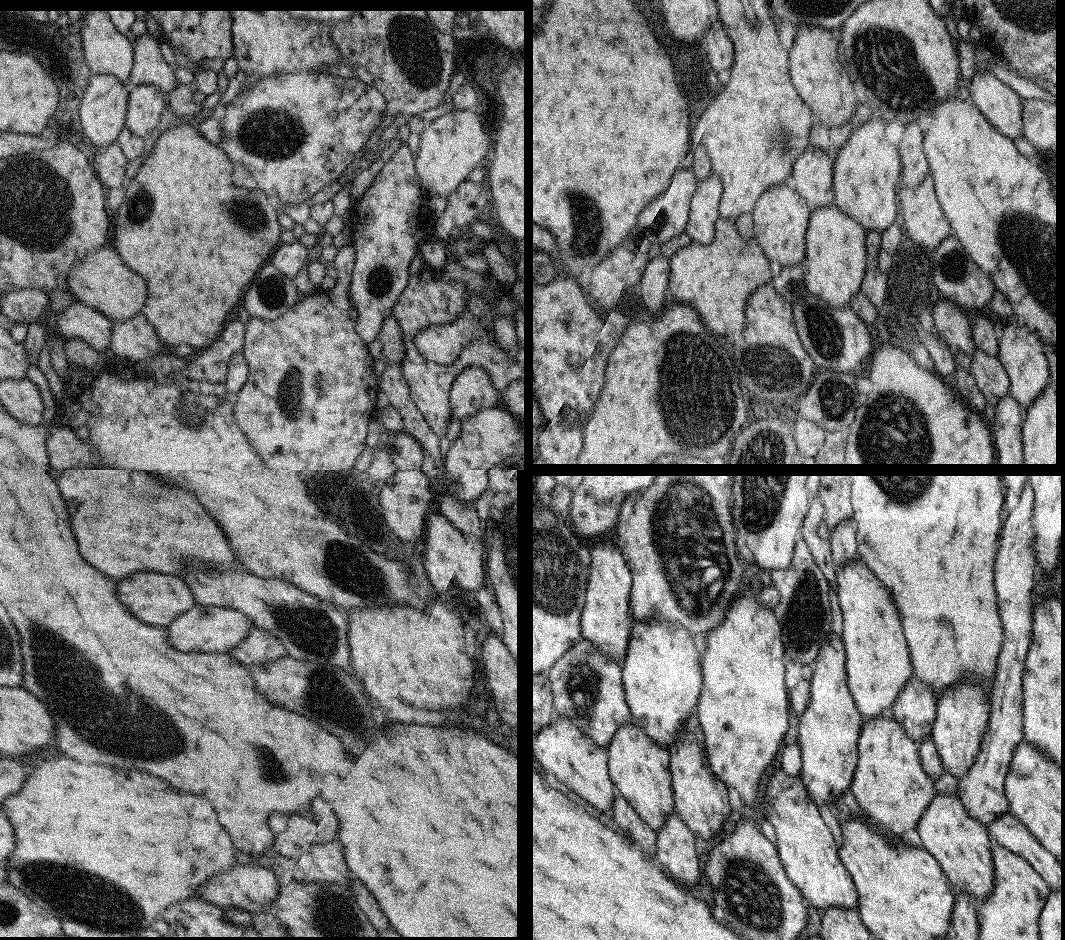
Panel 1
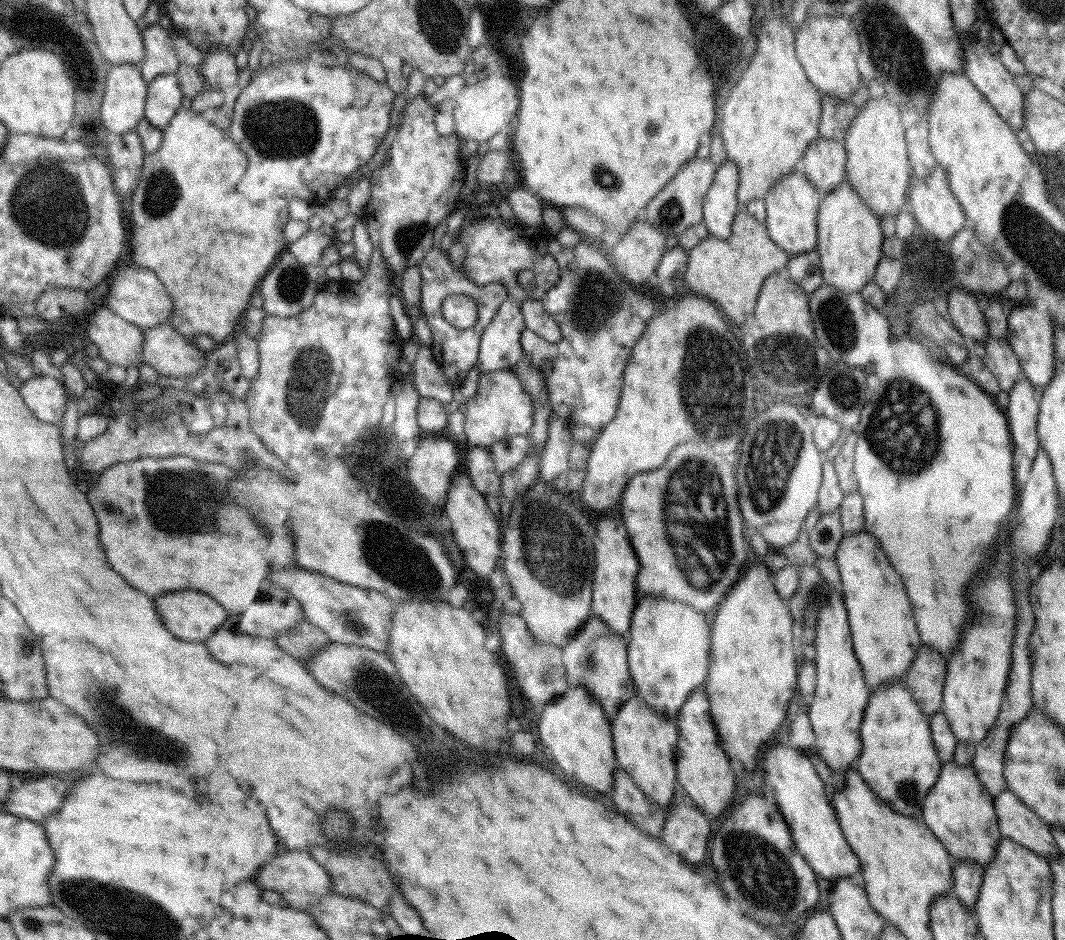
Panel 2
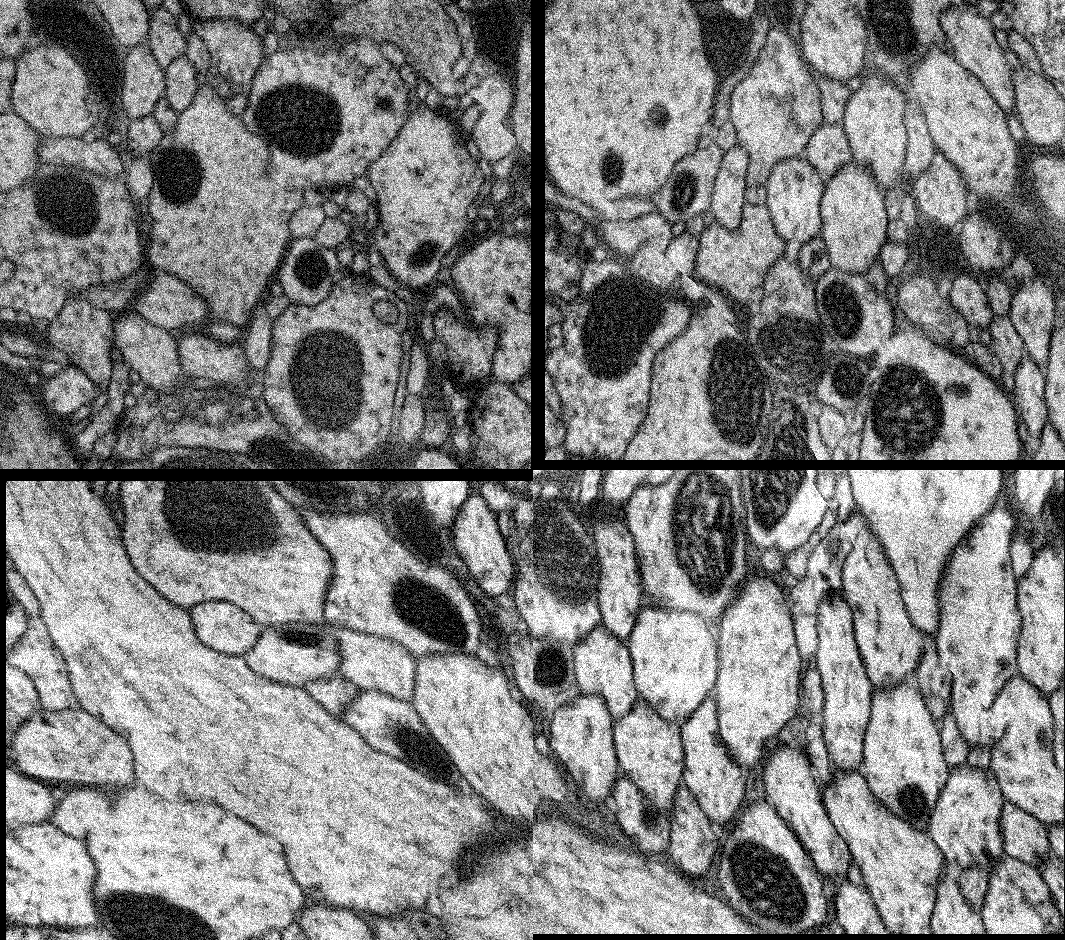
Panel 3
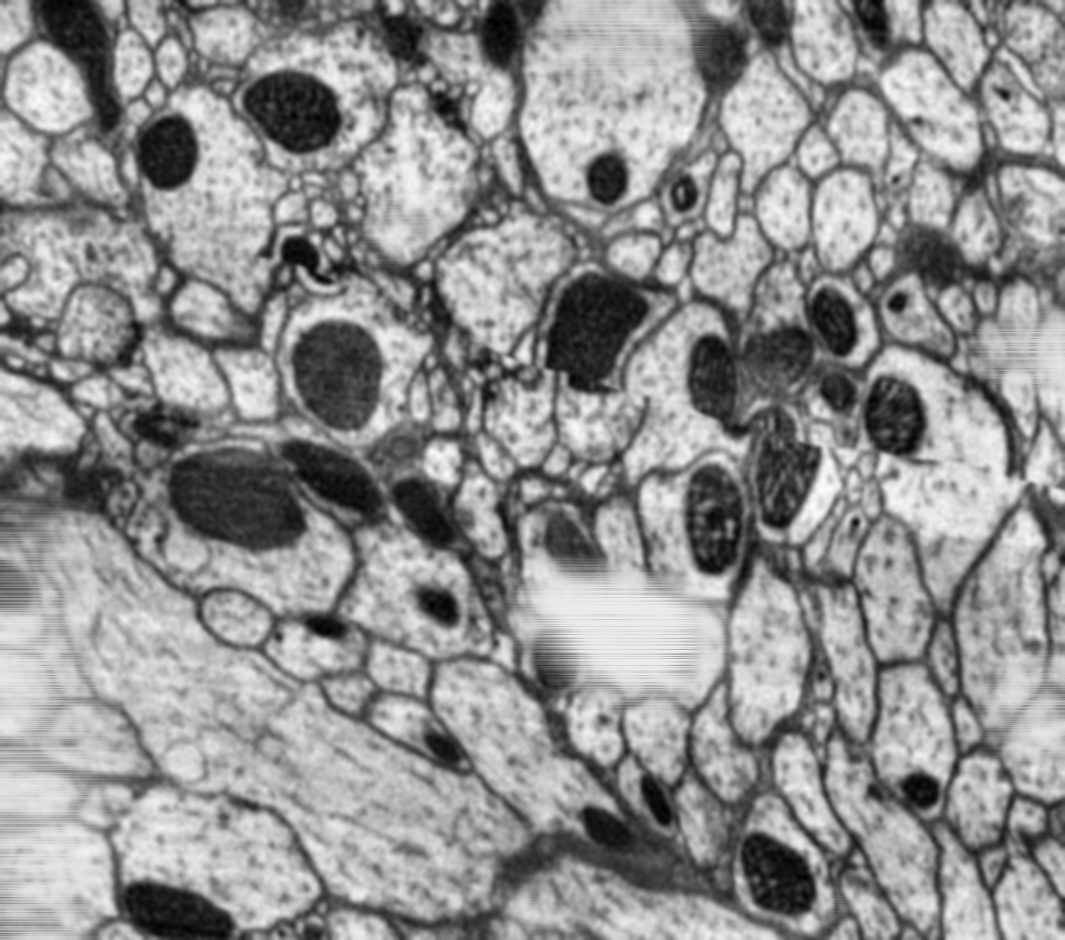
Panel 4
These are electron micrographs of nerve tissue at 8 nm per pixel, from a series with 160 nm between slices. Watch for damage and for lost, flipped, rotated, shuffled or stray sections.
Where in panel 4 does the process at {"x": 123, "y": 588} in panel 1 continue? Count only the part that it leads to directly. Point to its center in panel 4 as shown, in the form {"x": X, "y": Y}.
{"x": 238, "y": 618}

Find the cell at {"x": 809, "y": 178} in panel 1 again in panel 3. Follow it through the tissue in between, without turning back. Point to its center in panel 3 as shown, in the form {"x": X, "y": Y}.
{"x": 829, "y": 149}

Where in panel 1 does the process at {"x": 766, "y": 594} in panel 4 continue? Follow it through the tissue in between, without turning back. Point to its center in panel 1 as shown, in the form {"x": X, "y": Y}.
{"x": 745, "y": 709}

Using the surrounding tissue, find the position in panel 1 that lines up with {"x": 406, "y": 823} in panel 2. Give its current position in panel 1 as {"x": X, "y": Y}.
{"x": 392, "y": 826}

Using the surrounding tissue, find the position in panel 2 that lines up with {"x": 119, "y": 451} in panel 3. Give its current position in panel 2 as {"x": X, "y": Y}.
{"x": 109, "y": 459}

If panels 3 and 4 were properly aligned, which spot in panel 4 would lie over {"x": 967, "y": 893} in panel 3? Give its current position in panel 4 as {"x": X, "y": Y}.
{"x": 973, "y": 892}

